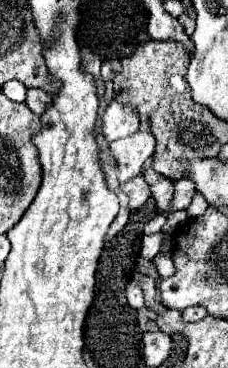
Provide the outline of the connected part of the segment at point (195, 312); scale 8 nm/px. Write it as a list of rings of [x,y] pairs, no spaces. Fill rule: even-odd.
[[[188,307],[182,311],[182,319],[186,323],[194,323],[194,321],[200,321],[202,317],[206,317],[206,309],[204,307]]]

